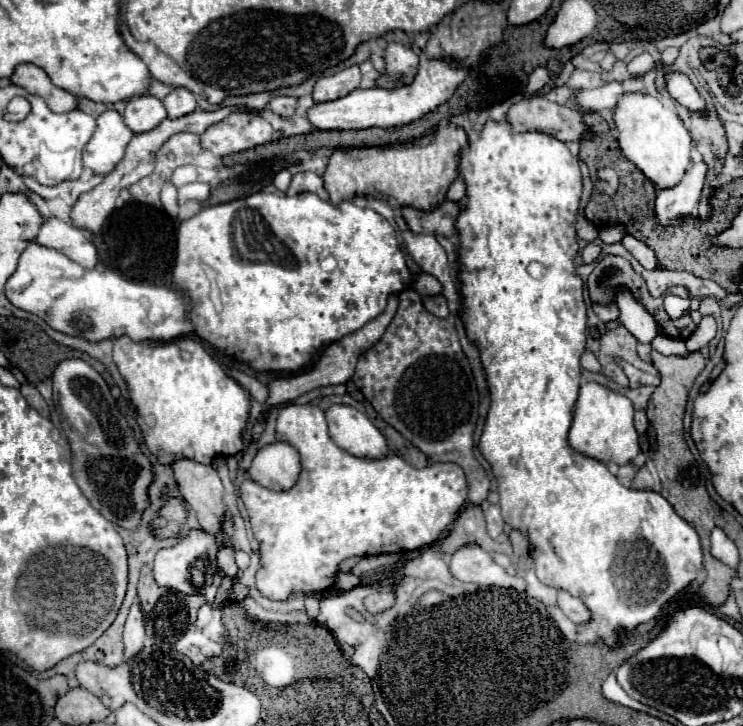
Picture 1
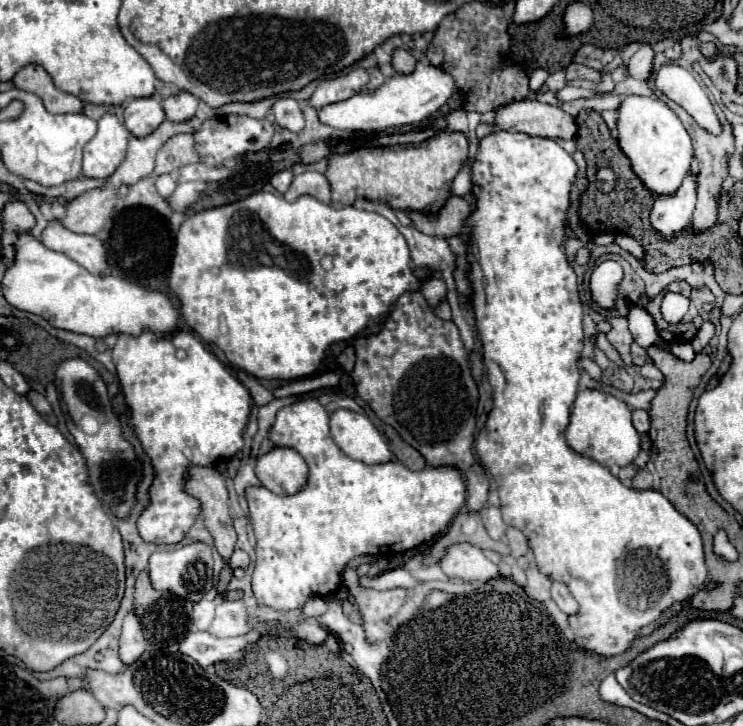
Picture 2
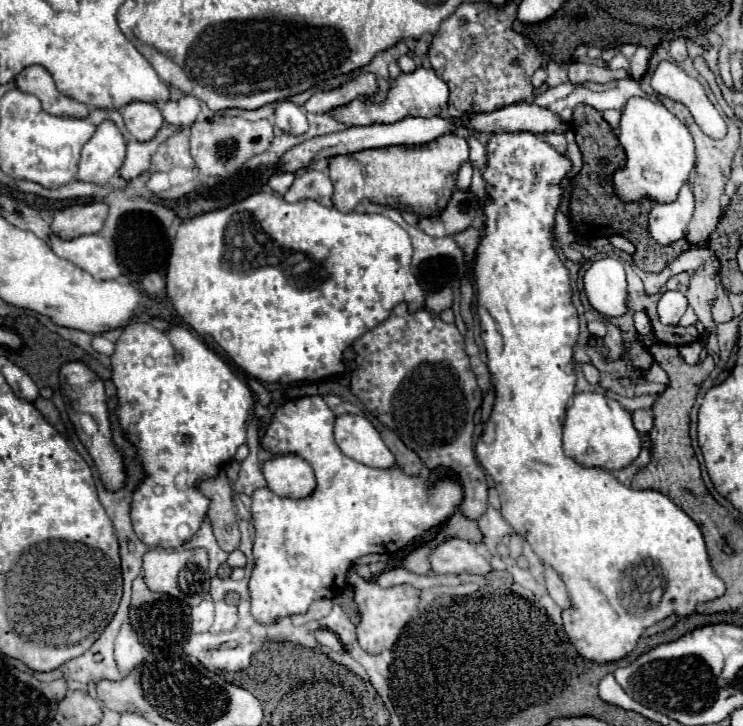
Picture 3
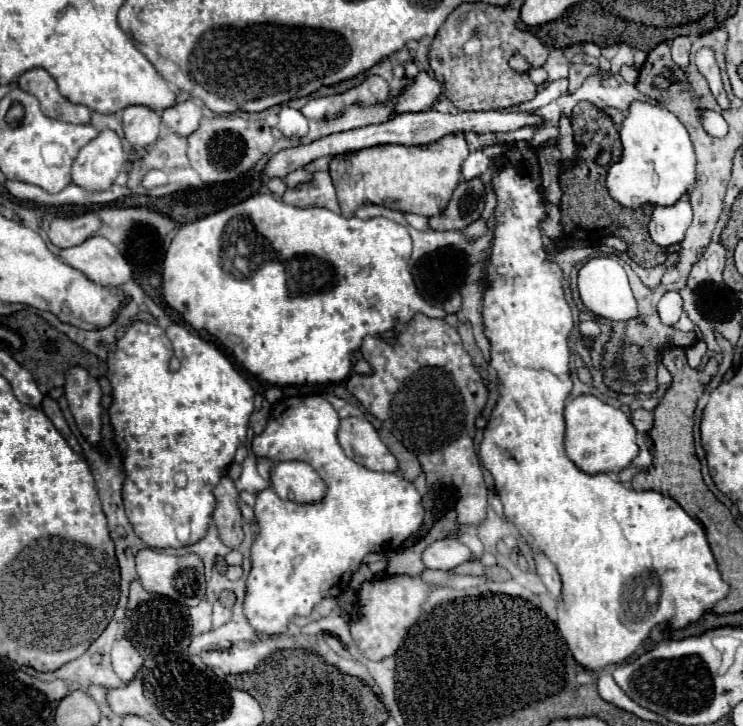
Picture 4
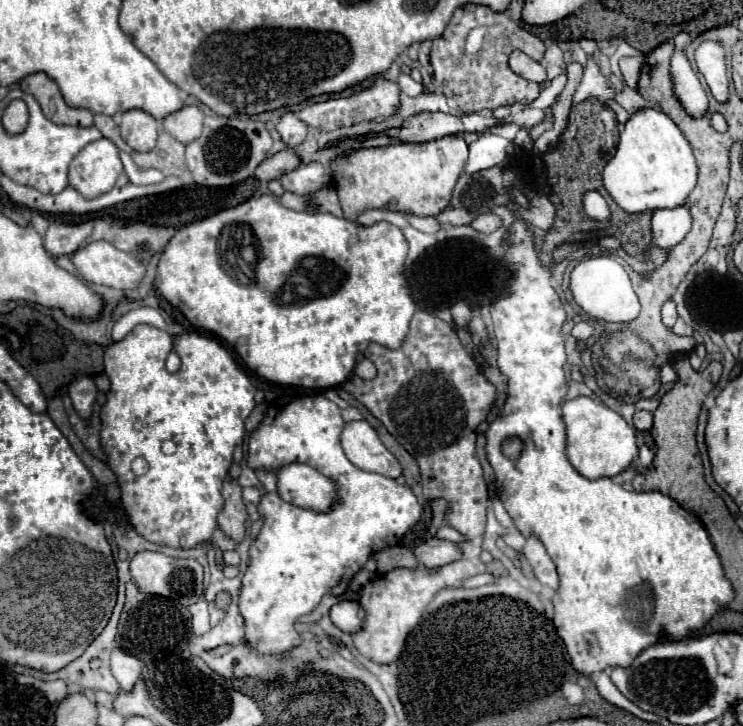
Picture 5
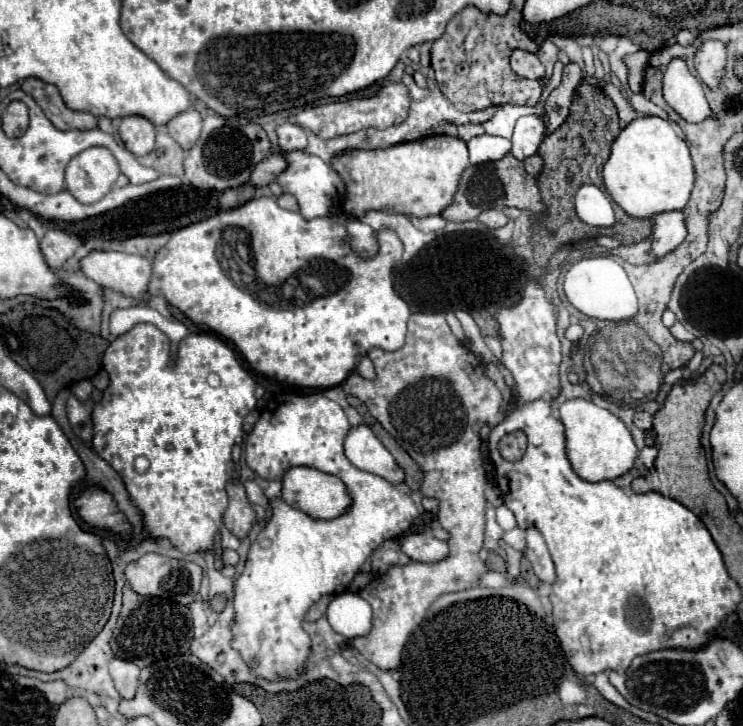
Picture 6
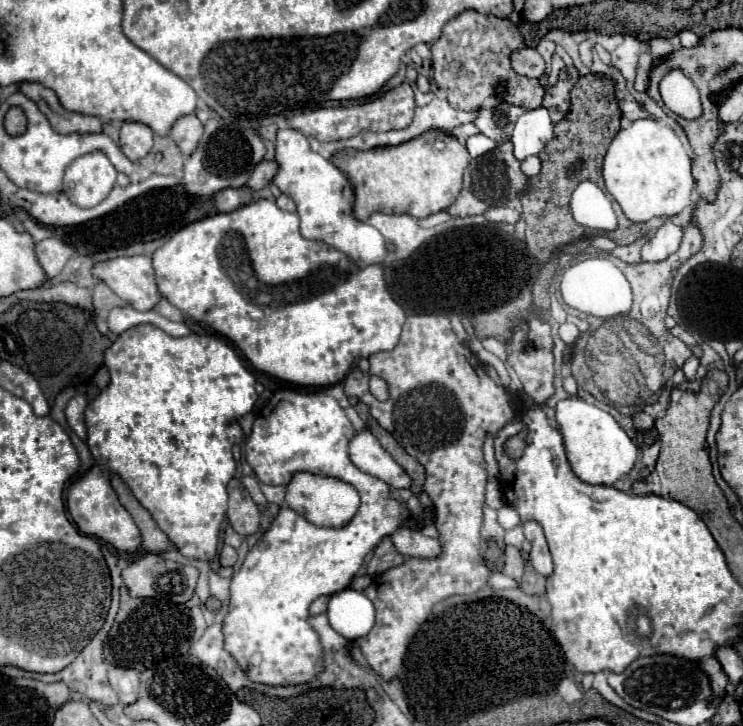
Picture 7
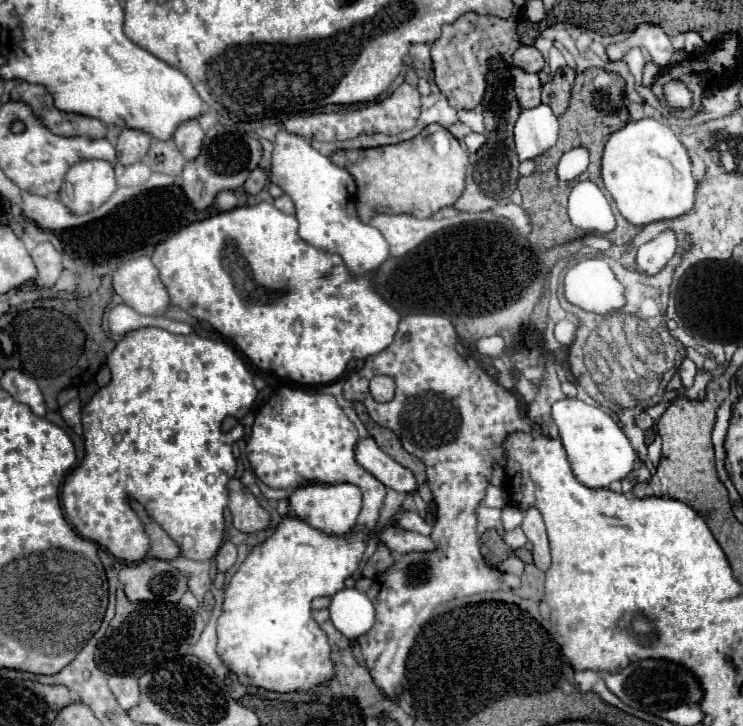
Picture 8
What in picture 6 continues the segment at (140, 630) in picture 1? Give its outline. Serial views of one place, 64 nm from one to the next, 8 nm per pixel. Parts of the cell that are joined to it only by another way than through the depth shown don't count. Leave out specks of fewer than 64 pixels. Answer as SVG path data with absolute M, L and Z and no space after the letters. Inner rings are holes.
M112 658L112 662L110 662L110 676L114 680L116 690L120 692L120 696L124 700L134 698L136 688L138 688L138 676L140 676L140 668L136 664L120 660L120 658Z

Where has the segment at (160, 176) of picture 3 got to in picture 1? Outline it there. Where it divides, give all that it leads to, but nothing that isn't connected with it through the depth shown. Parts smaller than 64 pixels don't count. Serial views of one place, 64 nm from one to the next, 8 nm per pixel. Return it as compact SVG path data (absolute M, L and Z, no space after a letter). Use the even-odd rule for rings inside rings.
M166 180L164 186L162 186L162 204L164 204L164 208L166 208L166 212L168 212L170 216L176 216L176 214L178 214L176 186L174 186L170 180Z

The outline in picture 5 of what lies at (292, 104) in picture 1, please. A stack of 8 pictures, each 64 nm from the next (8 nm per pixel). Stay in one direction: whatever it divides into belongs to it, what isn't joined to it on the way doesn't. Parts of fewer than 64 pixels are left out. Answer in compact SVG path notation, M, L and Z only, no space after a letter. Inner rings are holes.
M288 112L288 114L284 114L284 116L280 118L280 122L276 124L276 130L278 130L278 134L282 136L282 142L284 142L286 146L294 148L294 146L300 146L300 144L304 142L306 132L308 132L308 126L306 126L296 114Z

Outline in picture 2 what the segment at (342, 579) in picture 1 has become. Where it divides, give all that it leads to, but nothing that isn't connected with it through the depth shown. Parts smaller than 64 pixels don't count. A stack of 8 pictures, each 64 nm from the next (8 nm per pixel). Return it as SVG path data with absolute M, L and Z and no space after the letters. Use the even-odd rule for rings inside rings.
M396 568L396 570L388 570L380 576L362 576L360 578L362 586L368 586L368 588L376 588L376 590L388 590L388 588L414 588L418 584L422 584L418 578L414 578L412 574L408 574L404 568Z

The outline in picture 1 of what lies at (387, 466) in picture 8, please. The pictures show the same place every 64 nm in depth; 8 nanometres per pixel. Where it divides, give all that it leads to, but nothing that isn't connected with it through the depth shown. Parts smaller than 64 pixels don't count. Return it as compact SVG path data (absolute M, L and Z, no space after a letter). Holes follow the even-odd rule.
M336 404L326 412L326 420L330 438L348 454L372 460L388 454L386 438L360 410Z

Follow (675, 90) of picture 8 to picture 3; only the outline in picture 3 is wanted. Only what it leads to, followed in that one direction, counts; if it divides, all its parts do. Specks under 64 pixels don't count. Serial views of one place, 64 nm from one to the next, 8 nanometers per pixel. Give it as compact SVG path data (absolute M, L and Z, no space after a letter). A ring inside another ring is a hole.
M676 38L676 40L670 44L670 56L672 56L676 62L684 62L684 60L688 58L686 38Z

